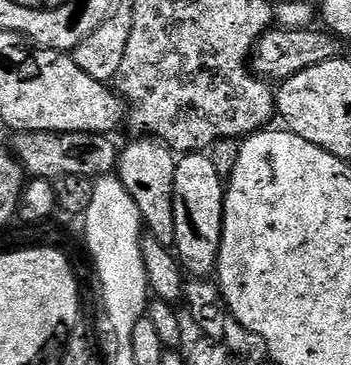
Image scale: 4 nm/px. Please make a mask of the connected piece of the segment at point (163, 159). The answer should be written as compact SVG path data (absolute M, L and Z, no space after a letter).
M133 138L126 148L120 149L117 157L115 175L123 182L127 194L135 198L144 231L154 236L159 242L172 245L175 234L175 210L173 209L173 187L178 157L162 144L152 138Z

